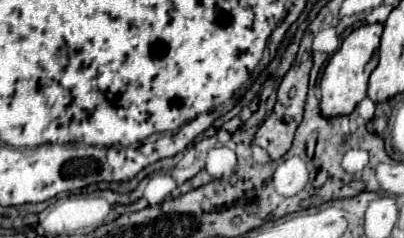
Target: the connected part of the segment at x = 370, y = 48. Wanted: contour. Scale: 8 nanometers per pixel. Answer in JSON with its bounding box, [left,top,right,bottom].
[320,24,382,118]

